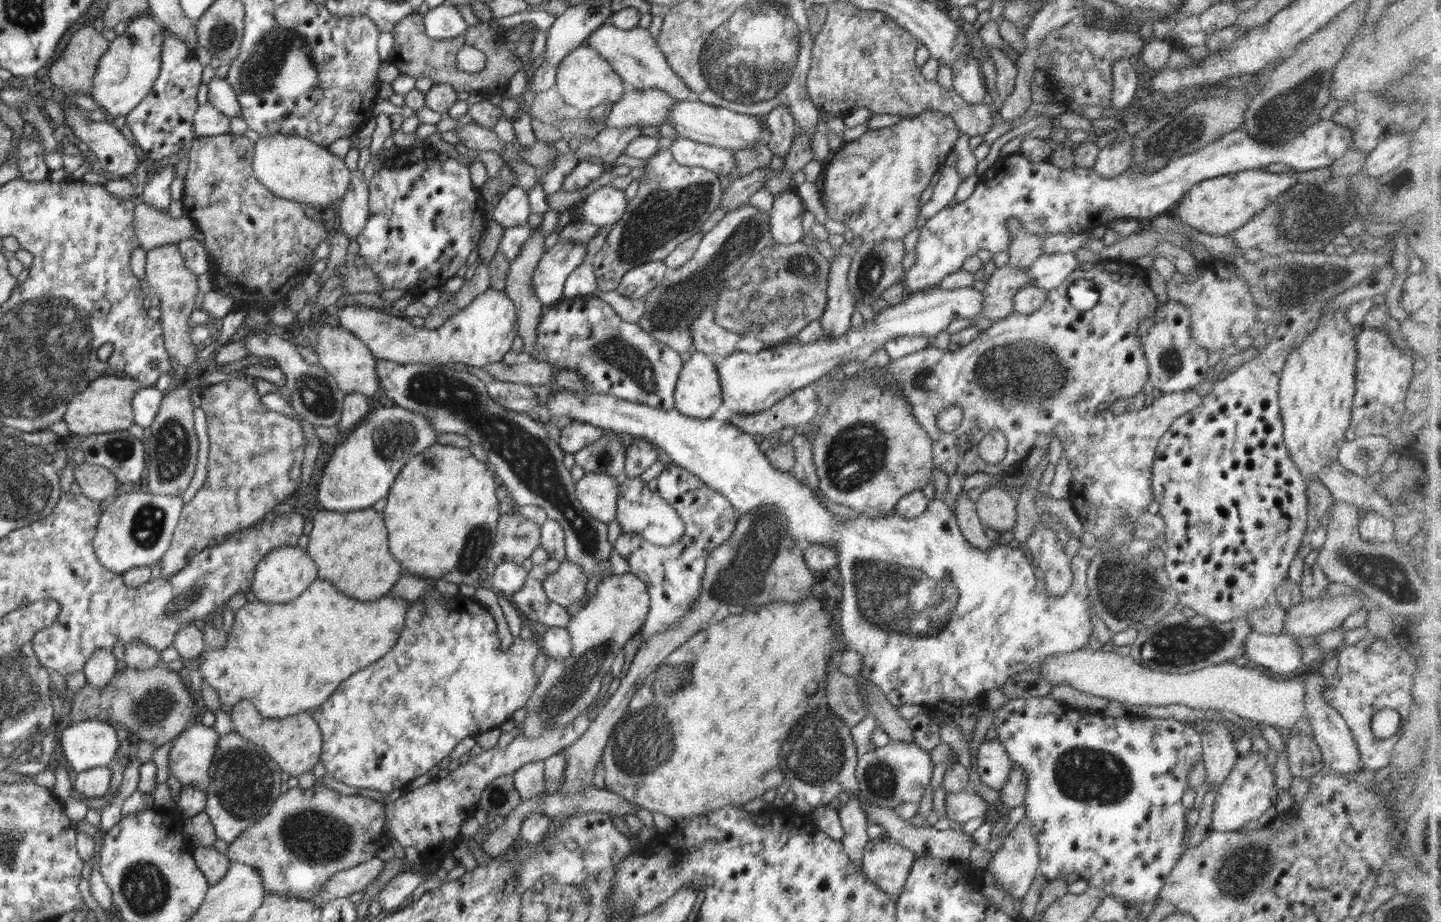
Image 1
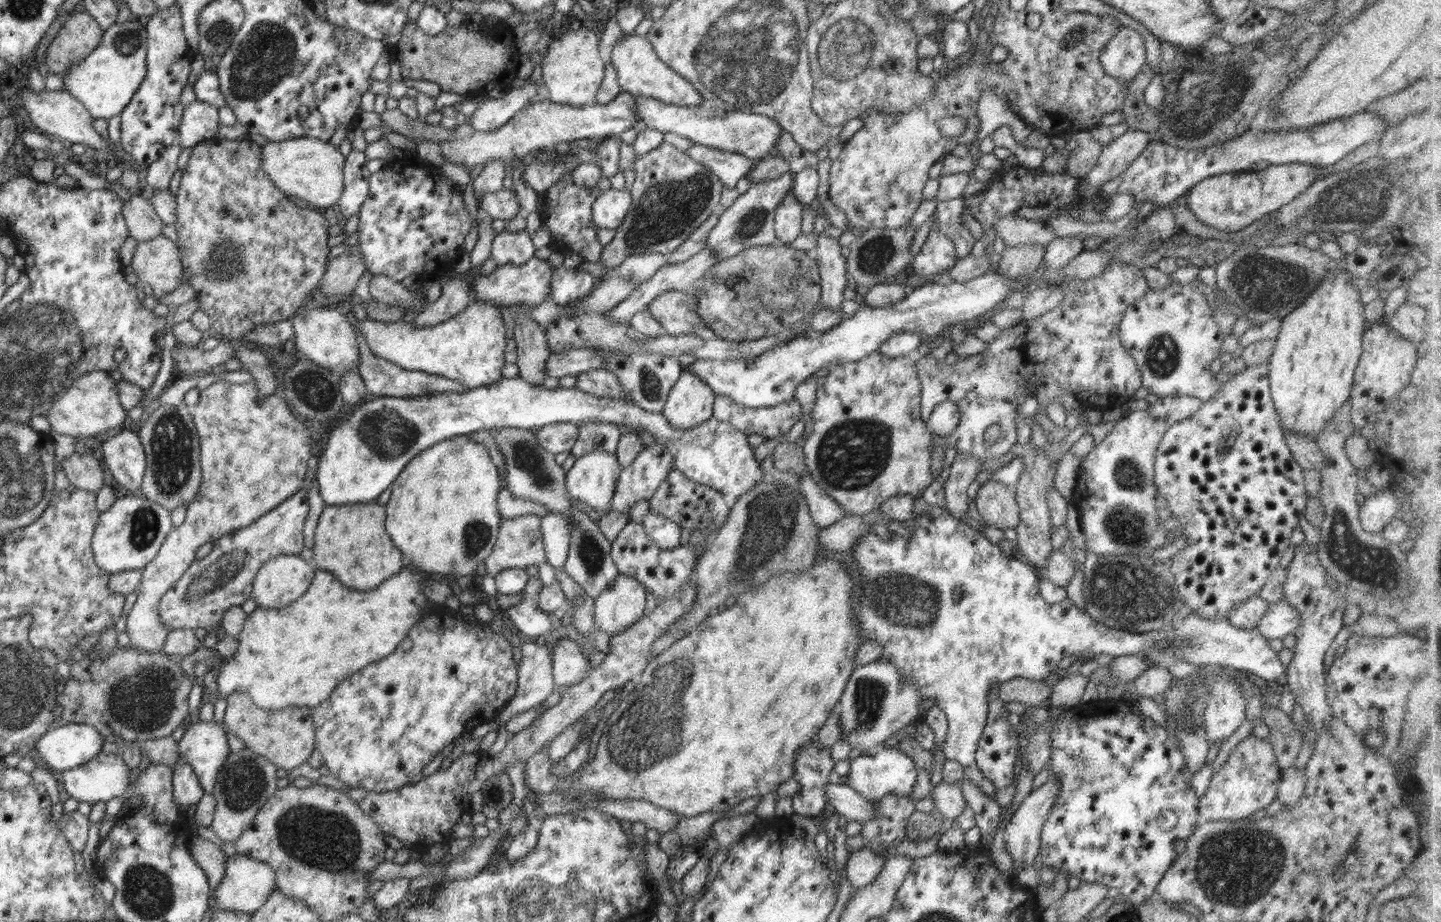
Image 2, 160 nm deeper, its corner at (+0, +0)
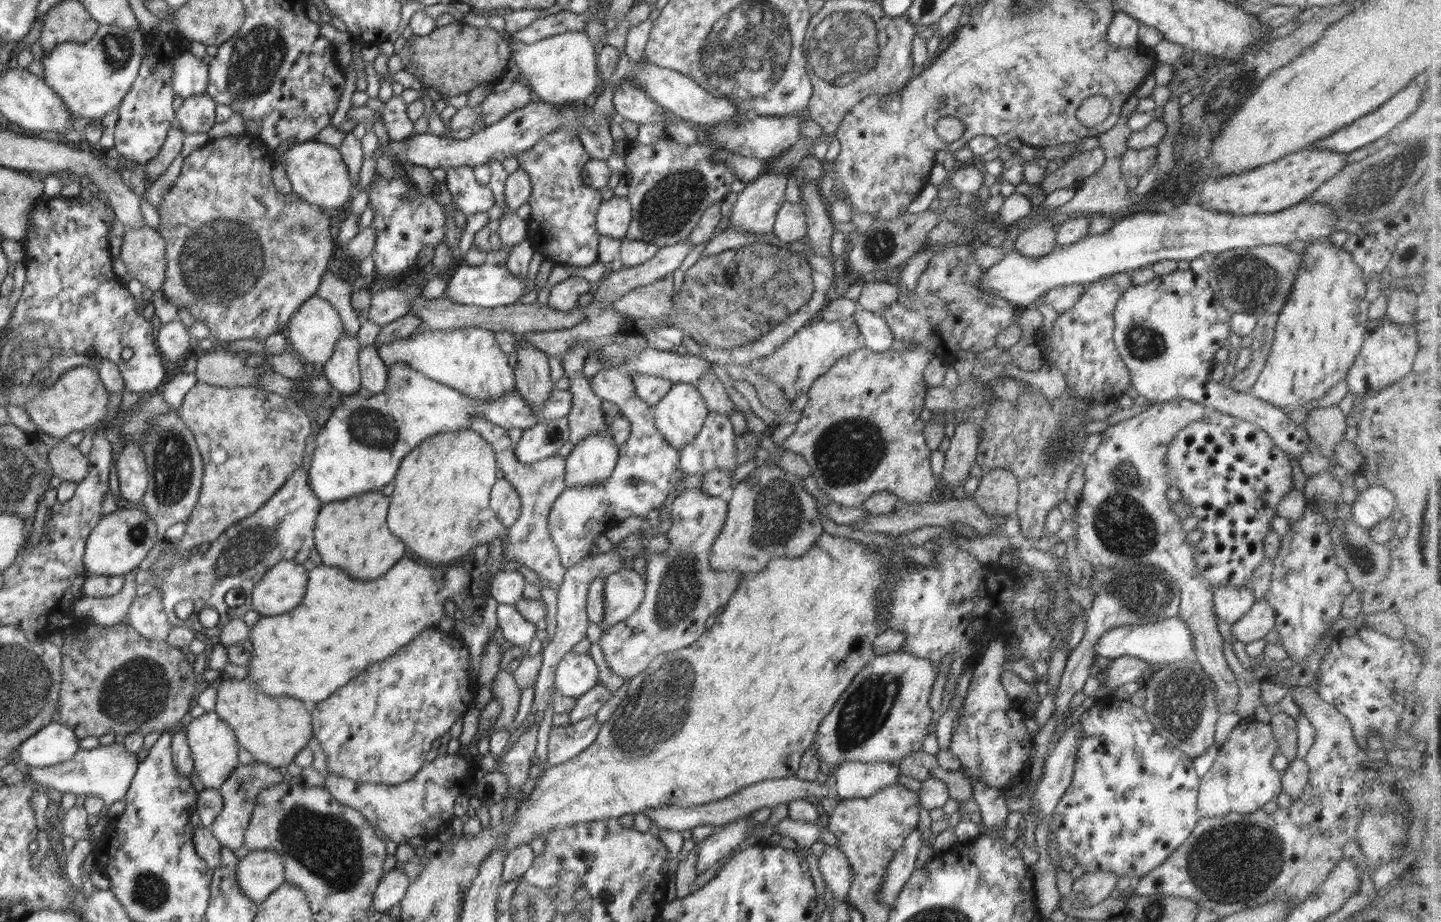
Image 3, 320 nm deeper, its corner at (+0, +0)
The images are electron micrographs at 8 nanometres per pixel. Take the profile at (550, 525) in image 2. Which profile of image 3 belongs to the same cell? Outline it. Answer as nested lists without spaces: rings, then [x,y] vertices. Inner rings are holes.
[[[612,366],[604,367],[589,378],[592,392],[601,400],[616,404],[631,424],[628,440],[618,447],[618,460],[612,474],[602,484],[593,487],[565,487],[553,502],[548,514],[548,531],[566,567],[583,560],[595,549],[595,542],[610,528],[632,516],[646,518],[653,510],[660,510],[668,494],[683,478],[679,451],[670,446],[653,422],[653,408],[637,394],[633,380],[622,376]]]

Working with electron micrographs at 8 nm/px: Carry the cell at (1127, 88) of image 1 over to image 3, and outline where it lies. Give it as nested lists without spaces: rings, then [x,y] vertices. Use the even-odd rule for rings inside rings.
[[[1116,8],[1112,21],[1106,25],[1108,46],[1114,50],[1138,46],[1140,44],[1138,39],[1139,24],[1140,22],[1135,18]]]

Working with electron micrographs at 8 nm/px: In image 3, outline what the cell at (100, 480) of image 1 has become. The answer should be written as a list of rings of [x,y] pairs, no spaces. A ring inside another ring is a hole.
[[[62,440],[56,446],[51,445],[48,460],[52,467],[53,476],[62,481],[81,483],[89,473],[89,460],[77,446]]]

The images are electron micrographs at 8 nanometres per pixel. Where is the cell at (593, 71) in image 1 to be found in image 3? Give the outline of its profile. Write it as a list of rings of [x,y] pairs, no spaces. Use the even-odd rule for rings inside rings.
[[[584,31],[556,34],[534,44],[513,40],[511,46],[511,60],[520,69],[520,76],[528,81],[528,87],[540,97],[541,102],[554,105],[578,104],[594,94],[602,83],[597,68],[598,53],[599,46],[590,42]]]

